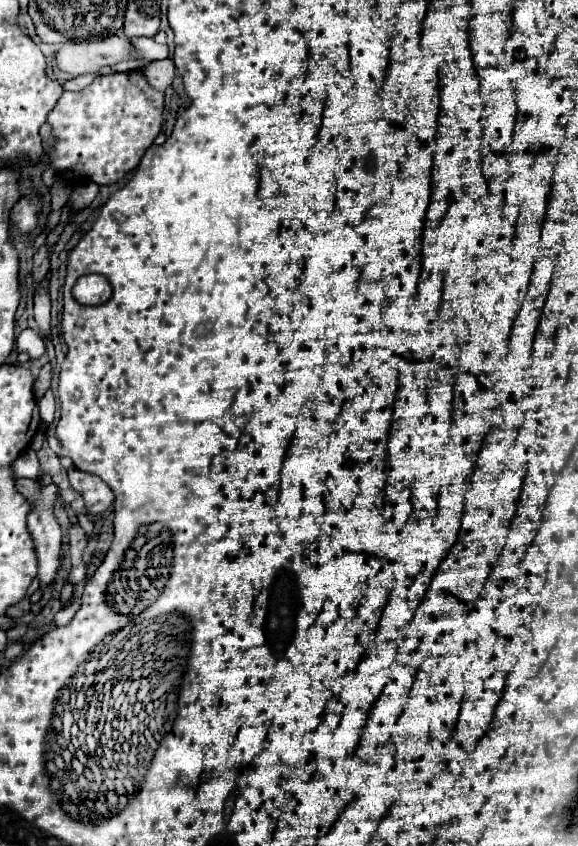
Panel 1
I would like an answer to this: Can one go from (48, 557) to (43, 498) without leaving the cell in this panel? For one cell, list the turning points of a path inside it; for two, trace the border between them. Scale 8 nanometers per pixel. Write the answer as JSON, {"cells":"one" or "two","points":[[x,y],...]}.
{"cells":"one","points":[[50,554]]}

